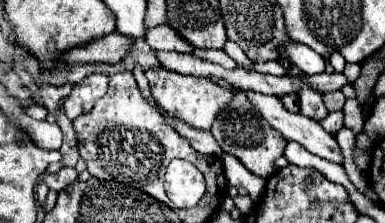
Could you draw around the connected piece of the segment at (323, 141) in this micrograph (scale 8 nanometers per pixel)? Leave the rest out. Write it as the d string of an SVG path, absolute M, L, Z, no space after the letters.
M238 88L238 90L250 100L252 108L254 108L274 130L278 130L286 140L294 140L294 142L302 144L306 150L310 150L312 154L316 154L316 156L320 156L320 158L324 158L324 160L342 164L342 152L340 152L340 148L338 148L336 138L334 138L332 134L328 134L316 120L310 120L310 118L306 118L306 116L302 116L302 114L294 114L294 112L286 110L284 104L282 104L282 100L280 100L278 96L266 96L266 94L260 94L260 92L254 92L254 90L242 90L242 88Z

